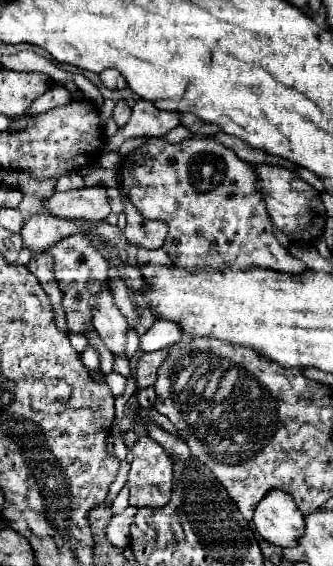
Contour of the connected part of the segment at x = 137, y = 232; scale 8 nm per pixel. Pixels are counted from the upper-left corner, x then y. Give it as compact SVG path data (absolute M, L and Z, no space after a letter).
M123 194L123 200L125 200L125 214L127 214L127 226L125 226L127 244L147 248L147 250L161 248L163 240L167 236L165 224L159 224L159 220L145 220L133 208L133 204L129 204L125 194Z

